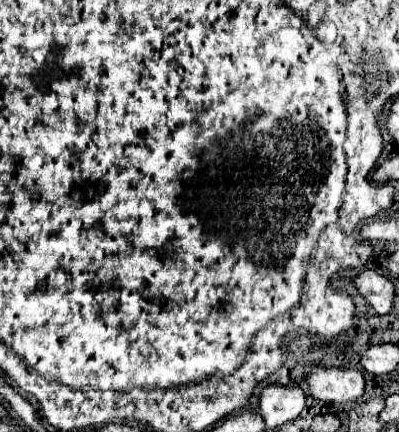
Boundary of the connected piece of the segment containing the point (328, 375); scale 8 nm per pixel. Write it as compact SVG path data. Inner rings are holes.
M319 364L309 366L307 384L311 396L325 404L355 402L365 394L365 378L359 370L351 368L323 368Z

